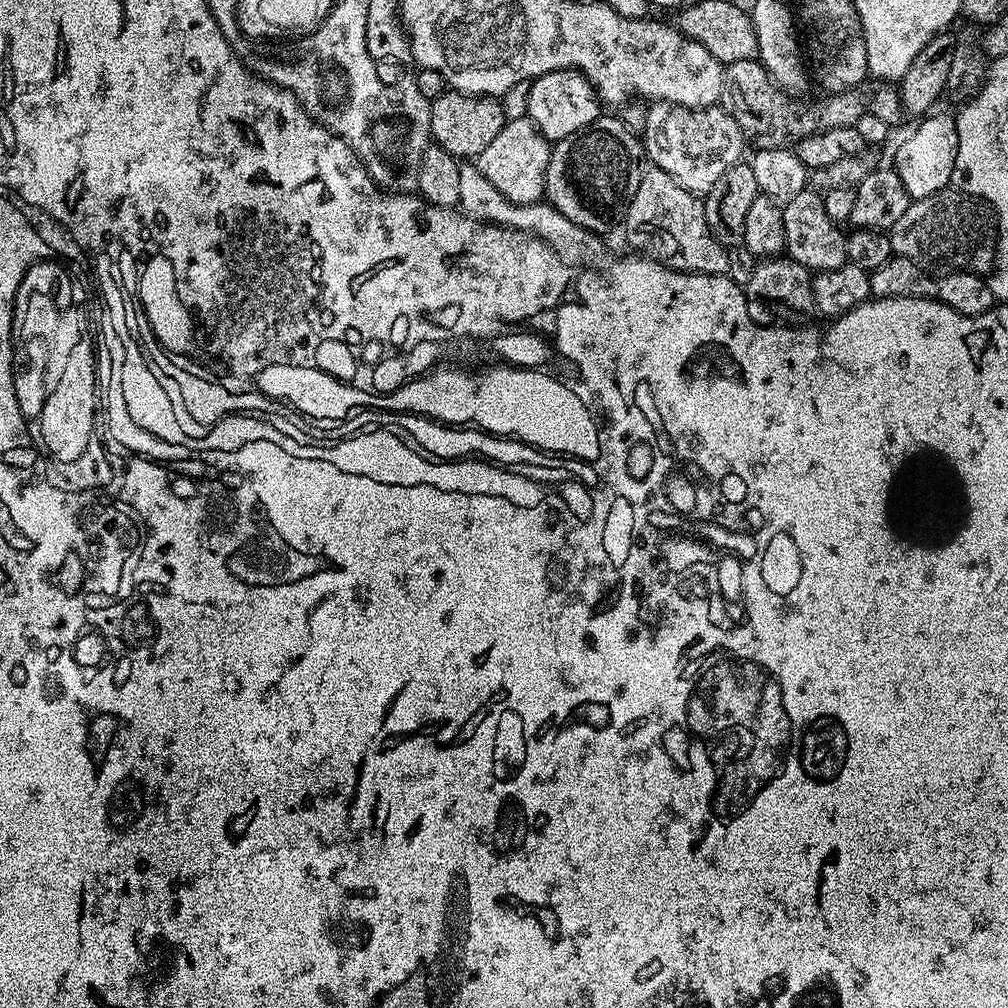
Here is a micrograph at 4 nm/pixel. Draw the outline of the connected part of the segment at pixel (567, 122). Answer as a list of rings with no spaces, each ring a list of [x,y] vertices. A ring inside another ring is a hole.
[[[574,68],[566,70],[554,70],[550,74],[542,74],[537,80],[531,81],[528,88],[528,112],[527,119],[531,120],[533,126],[541,132],[542,135],[550,142],[555,142],[590,126],[602,114],[602,101],[596,95],[596,89],[587,80],[582,73],[577,72]]]

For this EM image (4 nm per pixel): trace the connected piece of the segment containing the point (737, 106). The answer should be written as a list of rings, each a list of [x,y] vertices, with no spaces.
[[[759,59],[743,60],[727,65],[724,69],[724,95],[722,97],[723,107],[738,122],[745,141],[753,149],[758,148],[782,148],[802,139],[804,136],[812,136],[815,132],[825,132],[831,128],[855,127],[862,114],[877,115],[889,126],[896,126],[901,118],[904,118],[902,102],[899,91],[888,82],[867,80],[848,91],[833,92],[821,95],[821,100],[812,100],[799,112],[796,104],[789,93],[783,92],[777,84],[772,81],[769,74],[760,65]]]

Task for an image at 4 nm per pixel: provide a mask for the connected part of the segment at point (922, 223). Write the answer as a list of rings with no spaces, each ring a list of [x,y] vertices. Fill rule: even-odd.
[[[949,186],[929,197],[913,199],[906,214],[894,222],[887,233],[893,253],[915,264],[936,266],[944,270],[967,270],[981,274],[991,273],[996,266],[995,215],[989,205],[975,196]]]

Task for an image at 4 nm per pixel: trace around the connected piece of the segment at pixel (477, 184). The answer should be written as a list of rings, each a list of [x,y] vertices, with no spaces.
[[[464,162],[460,165],[458,198],[459,211],[472,220],[479,220],[485,224],[499,224],[502,228],[512,228],[516,232],[527,232],[528,235],[536,236],[539,240],[547,240],[556,252],[572,255],[573,257],[569,257],[573,261],[584,262],[580,260],[586,259],[587,256],[596,256],[604,248],[603,242],[600,241],[603,239],[599,235],[584,231],[547,202],[537,203],[534,210],[523,204],[510,202],[502,193],[494,190],[494,186],[490,186],[490,182],[475,163]]]

